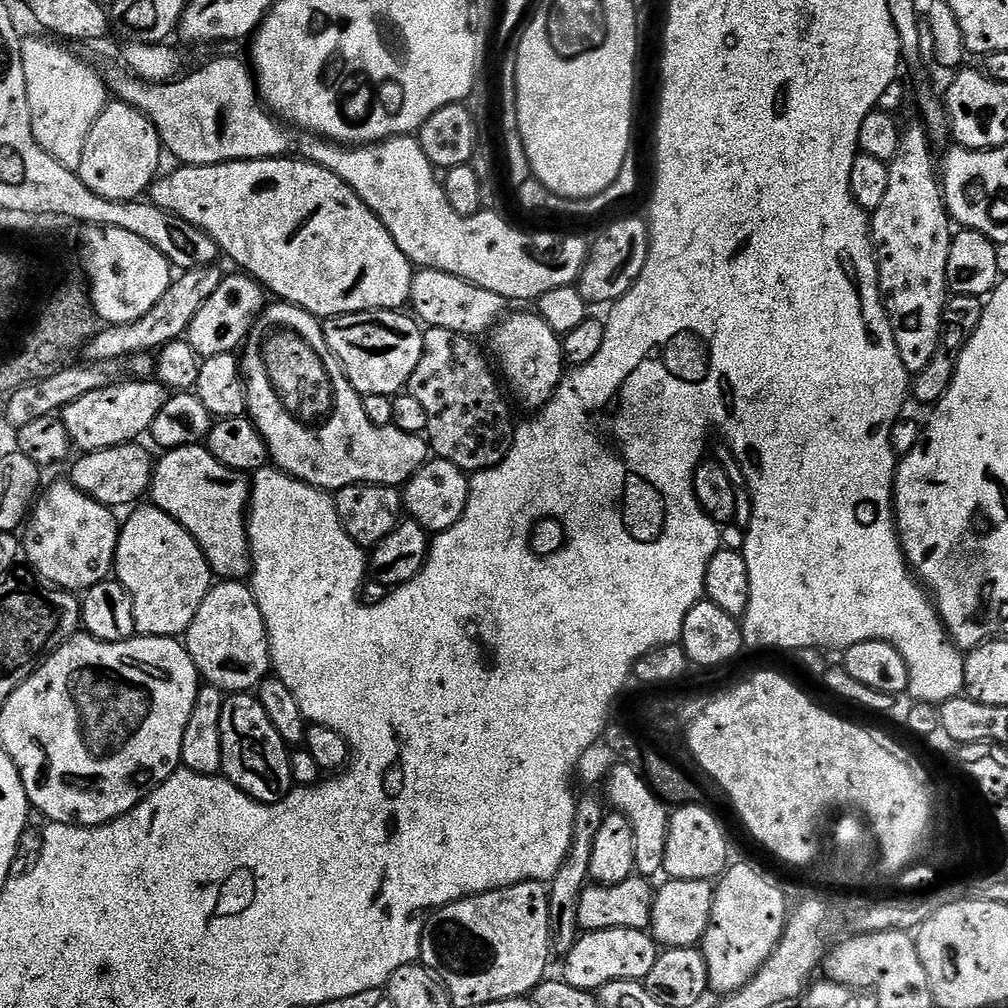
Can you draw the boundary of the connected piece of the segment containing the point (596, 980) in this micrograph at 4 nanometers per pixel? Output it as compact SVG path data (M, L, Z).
M615 928L614 930L598 930L577 935L570 954L563 957L564 972L562 978L578 990L595 993L610 982L626 982L639 980L643 982L646 974L654 967L658 955L658 945L645 929L630 930Z

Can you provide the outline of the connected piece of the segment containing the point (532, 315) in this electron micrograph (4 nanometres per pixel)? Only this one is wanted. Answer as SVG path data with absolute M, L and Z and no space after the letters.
M535 311L516 312L505 315L490 333L492 339L491 355L496 355L495 363L500 363L499 371L504 371L503 379L508 379L507 387L512 387L511 395L521 400L531 410L543 408L544 403L556 393L560 379L564 377L564 345L561 337Z

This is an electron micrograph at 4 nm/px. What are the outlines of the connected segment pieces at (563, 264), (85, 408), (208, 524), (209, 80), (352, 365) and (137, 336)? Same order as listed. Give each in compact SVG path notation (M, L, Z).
M304 134L301 137L299 155L303 159L310 161L311 164L322 166L326 170L330 170L338 178L342 178L342 182L346 182L346 186L350 186L350 190L354 190L358 194L358 198L362 198L362 202L366 202L366 206L378 217L382 222L382 226L386 226L386 230L390 230L394 242L398 242L398 250L402 250L402 254L406 254L408 261L417 269L433 268L434 270L442 270L446 274L454 274L466 282L482 286L482 290L490 290L494 294L503 296L505 301L508 302L512 302L512 300L532 300L532 302L536 302L539 301L542 294L546 294L546 290L558 290L558 286L575 285L579 281L580 271L584 268L590 247L587 239L584 241L580 236L555 236L552 232L532 232L527 236L522 229L512 228L511 222L503 220L496 213L496 210L482 210L476 216L458 214L458 210L454 210L454 206L450 206L450 202L446 202L444 185L438 179L437 169L433 168L431 162L426 158L420 141L415 135L392 136L389 140L381 140L379 144L361 144L359 146L337 144L334 140L325 140L323 137L311 134Z
M159 379L124 380L102 390L94 390L78 402L70 402L62 409L62 419L73 445L81 453L106 450L110 446L122 446L141 439L140 435L151 433L154 418L166 406L170 392Z
M199 444L169 448L155 461L150 500L174 518L198 542L213 573L220 580L243 581L252 571L252 551L248 548L248 502L250 480L212 457Z
M220 56L210 61L205 68L189 76L181 75L167 83L145 83L134 75L124 74L116 81L111 81L110 92L119 103L134 106L154 122L163 151L180 160L176 162L181 165L210 166L231 160L274 160L287 157L292 148L289 125L277 119L262 103L253 73L245 61L244 64L236 56Z
M351 312L345 316L329 316L323 321L326 342L344 368L346 378L361 396L382 394L395 397L403 393L408 379L422 358L424 334L411 315L395 312Z
M220 266L190 268L181 271L173 279L170 290L166 290L166 294L162 294L162 298L154 305L154 310L150 310L150 314L146 314L133 324L114 324L105 327L89 341L86 347L87 359L95 362L97 360L117 360L123 356L133 356L138 352L155 353L165 348L170 342L181 339L187 333L190 322L194 322L194 314L198 314L198 310L202 310L202 305L210 299L210 294L218 290L225 275L225 269L220 269Z

